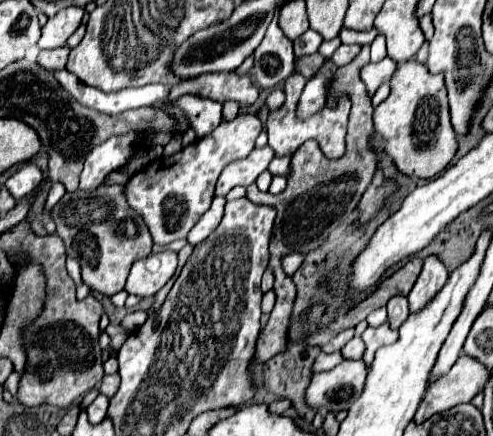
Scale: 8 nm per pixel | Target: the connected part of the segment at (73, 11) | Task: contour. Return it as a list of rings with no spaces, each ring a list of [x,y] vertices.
[[[67,7],[61,9],[55,17],[51,17],[47,21],[47,25],[41,29],[41,39],[39,39],[39,47],[41,49],[53,49],[53,47],[61,47],[67,43],[67,39],[75,33],[75,29],[79,27],[83,17],[83,9],[81,7]]]

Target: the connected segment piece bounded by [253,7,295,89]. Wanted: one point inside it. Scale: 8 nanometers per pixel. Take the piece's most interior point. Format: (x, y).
(274, 57)

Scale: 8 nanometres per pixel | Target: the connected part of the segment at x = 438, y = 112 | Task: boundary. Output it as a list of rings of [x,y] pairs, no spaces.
[[[409,59],[397,67],[391,77],[391,93],[373,113],[375,131],[385,137],[385,151],[397,169],[411,177],[433,177],[443,171],[457,151],[455,131],[449,117],[447,87],[443,73],[429,73],[417,59]]]

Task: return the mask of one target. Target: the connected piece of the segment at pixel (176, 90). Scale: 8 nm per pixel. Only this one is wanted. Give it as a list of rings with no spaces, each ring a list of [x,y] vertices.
[[[207,73],[195,79],[185,79],[185,85],[173,87],[169,99],[185,93],[205,95],[221,103],[227,99],[233,99],[243,105],[253,105],[259,95],[259,89],[251,83],[249,75],[237,77],[235,73]]]

